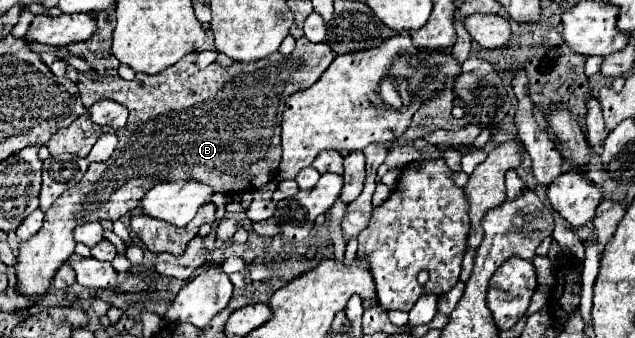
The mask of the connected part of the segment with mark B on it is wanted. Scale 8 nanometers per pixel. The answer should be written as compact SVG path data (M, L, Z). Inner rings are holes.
M305 37L297 39L297 45L291 55L273 53L271 57L265 57L255 63L233 63L229 67L219 67L211 63L205 69L197 69L193 63L193 55L185 55L175 65L167 67L163 73L147 75L137 73L133 81L125 81L119 75L101 75L97 71L91 71L91 75L79 73L77 89L83 105L89 109L95 101L101 97L109 97L129 109L129 123L125 127L125 133L119 129L115 131L119 143L113 151L113 155L103 163L91 163L83 179L65 191L45 213L43 227L35 237L29 241L23 241L19 245L17 255L17 281L19 281L19 293L29 297L33 303L37 303L49 289L49 281L53 279L55 271L75 249L73 229L87 221L103 221L111 219L117 221L131 209L135 209L135 203L143 193L147 193L153 185L161 181L175 181L175 179L193 179L199 183L209 185L213 191L223 193L241 193L241 191L255 191L263 185L267 185L273 175L277 173L279 161L281 161L281 113L285 107L285 99L301 91L309 85L313 85L321 73L331 65L335 59L335 53L327 43L311 43Z

